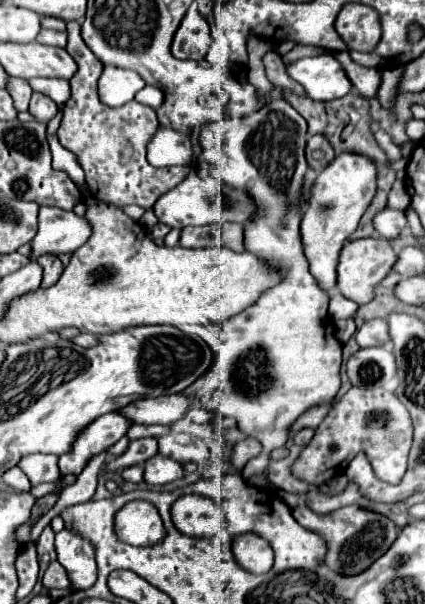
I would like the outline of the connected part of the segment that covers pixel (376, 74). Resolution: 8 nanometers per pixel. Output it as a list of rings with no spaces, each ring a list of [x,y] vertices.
[[[342,51],[342,53],[334,53],[334,57],[344,65],[352,85],[356,91],[360,91],[364,97],[376,97],[378,93],[378,87],[382,83],[382,71],[376,69],[376,67],[364,67],[364,65],[356,65],[348,51]]]

